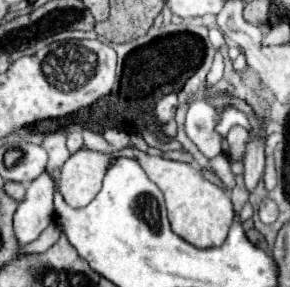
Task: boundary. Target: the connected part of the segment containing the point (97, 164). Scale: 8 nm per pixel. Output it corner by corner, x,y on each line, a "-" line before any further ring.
78,150
62,166
58,190
72,208
82,208
100,192
106,174
106,154
94,150

